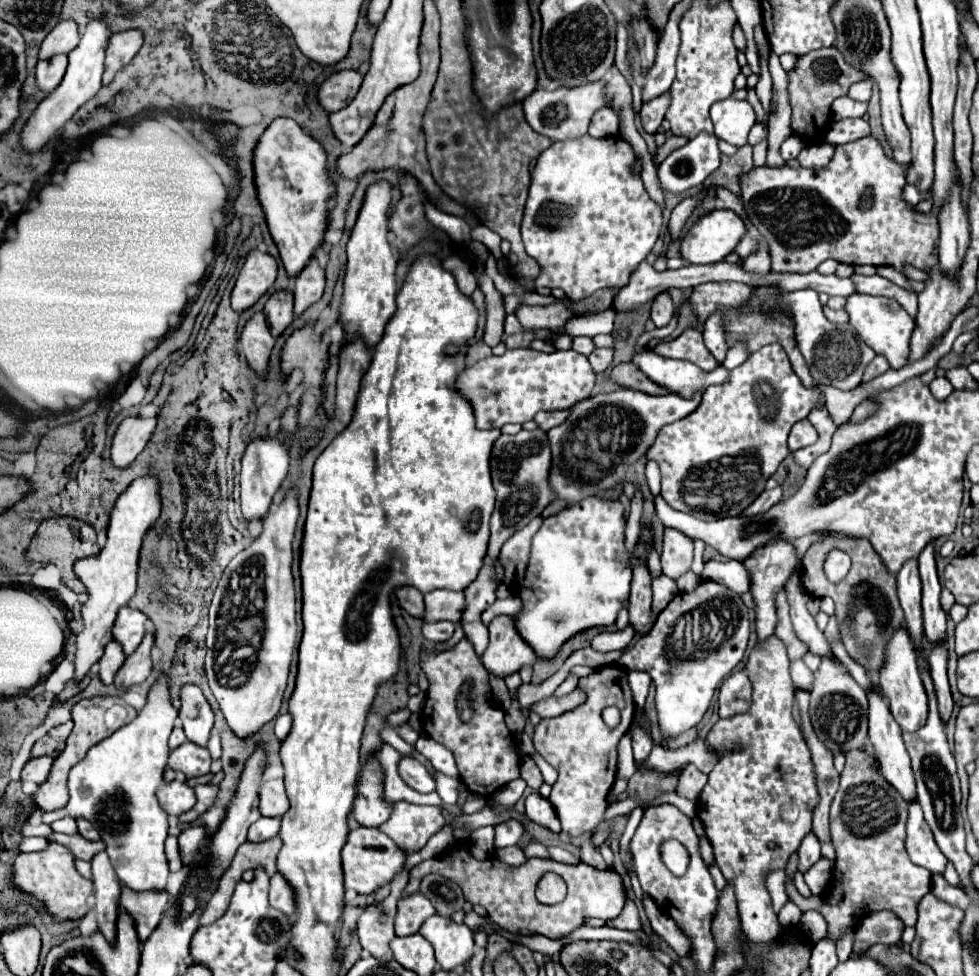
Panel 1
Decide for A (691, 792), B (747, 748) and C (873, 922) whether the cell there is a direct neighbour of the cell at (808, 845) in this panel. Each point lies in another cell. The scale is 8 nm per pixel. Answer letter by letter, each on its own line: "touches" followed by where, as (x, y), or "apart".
A: apart
B: touches (802, 839)
C: apart

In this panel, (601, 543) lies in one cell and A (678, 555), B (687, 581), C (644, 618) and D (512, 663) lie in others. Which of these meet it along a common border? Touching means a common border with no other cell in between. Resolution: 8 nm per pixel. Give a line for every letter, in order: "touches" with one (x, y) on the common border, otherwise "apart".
A: apart
B: apart
C: touches (630, 583)
D: touches (523, 638)

